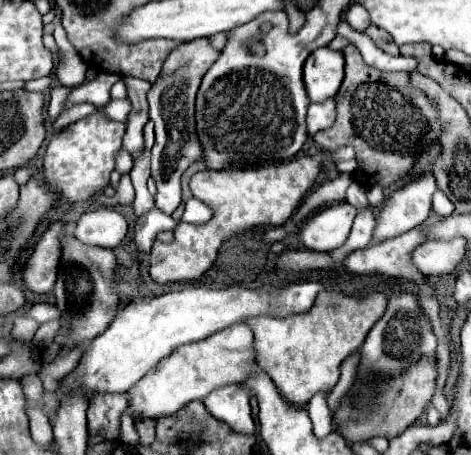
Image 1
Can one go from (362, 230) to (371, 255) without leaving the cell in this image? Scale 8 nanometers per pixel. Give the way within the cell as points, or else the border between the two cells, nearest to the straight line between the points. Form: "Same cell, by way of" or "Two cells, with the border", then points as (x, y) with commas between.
Two cells, with the border (340, 260), (343, 260), (348, 254), (354, 252), (354, 250), (361, 250), (362, 248), (366, 248), (368, 242), (372, 242)

